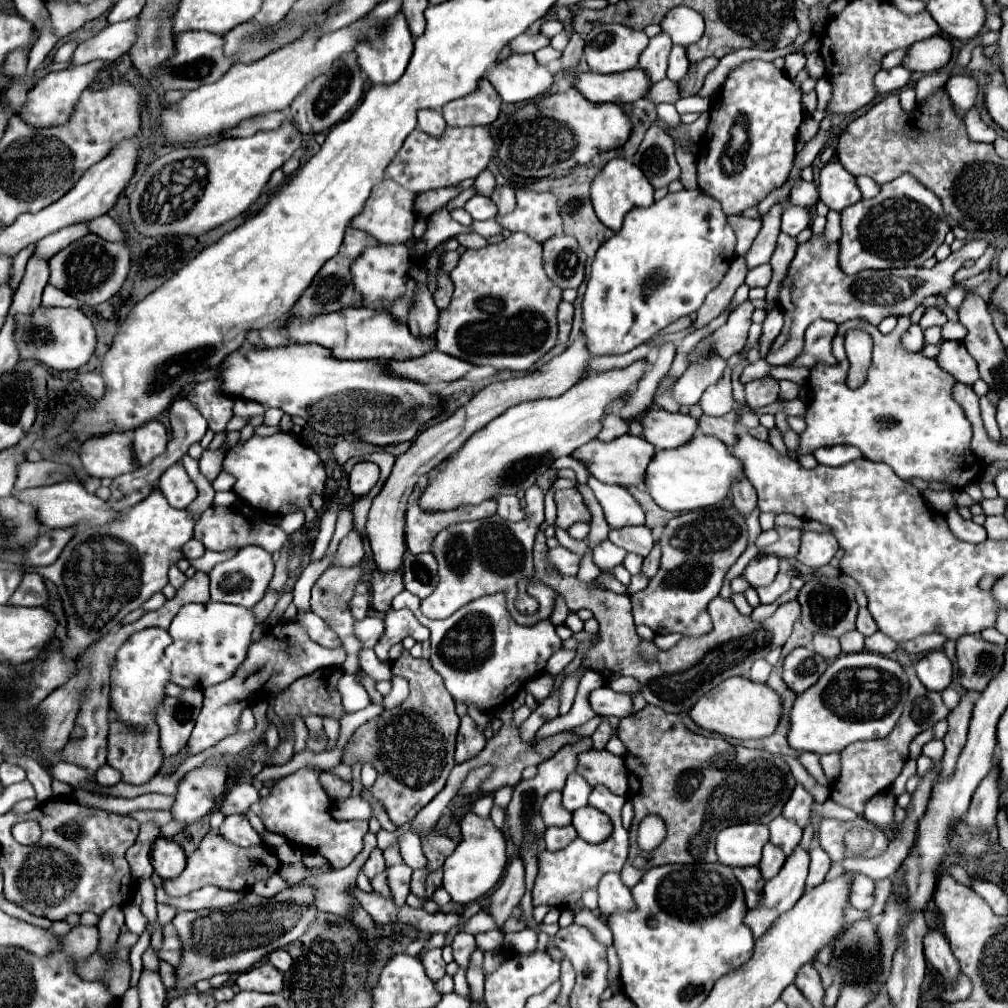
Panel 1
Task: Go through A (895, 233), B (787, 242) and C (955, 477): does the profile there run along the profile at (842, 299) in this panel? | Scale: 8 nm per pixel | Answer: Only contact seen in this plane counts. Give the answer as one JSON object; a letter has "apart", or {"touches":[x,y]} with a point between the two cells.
{"A":{"touches":[869,269]},"B":{"touches":[786,274]},"C":{"touches":[848,320]}}

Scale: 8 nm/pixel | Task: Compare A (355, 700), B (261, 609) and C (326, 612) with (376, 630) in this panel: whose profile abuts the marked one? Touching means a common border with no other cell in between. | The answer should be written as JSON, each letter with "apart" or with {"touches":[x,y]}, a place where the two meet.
{"A":"apart","B":"apart","C":{"touches":[358,636]}}

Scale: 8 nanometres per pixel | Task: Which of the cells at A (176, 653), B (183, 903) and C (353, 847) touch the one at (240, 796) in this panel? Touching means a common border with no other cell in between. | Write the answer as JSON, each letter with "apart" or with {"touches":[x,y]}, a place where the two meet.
{"A":"apart","B":"apart","C":{"touches":[252,804]}}

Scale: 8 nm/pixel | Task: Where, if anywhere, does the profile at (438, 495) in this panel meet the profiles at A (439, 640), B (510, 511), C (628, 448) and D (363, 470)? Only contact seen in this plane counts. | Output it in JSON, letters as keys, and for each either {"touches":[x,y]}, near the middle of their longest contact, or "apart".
{"A":"apart","B":{"touches":[508,494]},"C":{"touches":[583,445]},"D":"apart"}

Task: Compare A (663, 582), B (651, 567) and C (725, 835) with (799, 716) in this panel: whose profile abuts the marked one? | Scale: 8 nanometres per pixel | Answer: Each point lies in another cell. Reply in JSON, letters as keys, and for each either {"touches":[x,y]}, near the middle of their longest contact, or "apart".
{"A":"apart","B":"apart","C":"apart"}

